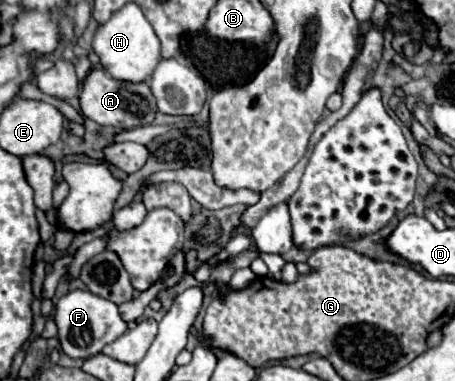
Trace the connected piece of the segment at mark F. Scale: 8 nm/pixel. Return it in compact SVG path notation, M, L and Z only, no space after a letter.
M74 289L66 293L64 297L60 297L56 311L54 311L54 321L58 325L58 339L60 339L64 353L68 357L80 357L80 359L98 355L104 345L112 343L114 339L124 335L124 331L128 329L126 321L118 313L116 303L104 297L92 295L90 291L82 291L82 289Z

